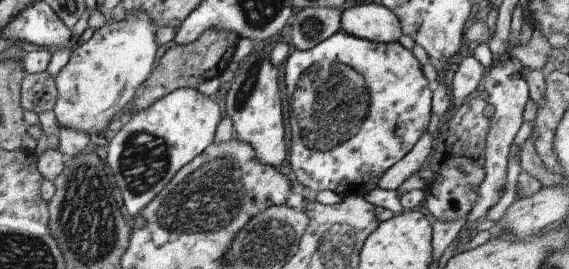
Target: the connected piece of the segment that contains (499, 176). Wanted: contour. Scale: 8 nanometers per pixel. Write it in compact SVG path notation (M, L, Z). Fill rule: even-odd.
M508 56L500 62L497 66L488 67L490 70L480 83L480 88L484 86L482 96L488 104L494 106L494 114L488 119L490 121L490 128L487 132L485 141L487 147L484 150L483 156L483 169L485 170L485 176L480 185L478 185L479 197L475 202L475 205L470 209L467 214L466 221L462 224L459 233L455 237L453 242L456 247L453 251L461 253L464 251L464 246L470 242L472 236L472 230L486 220L486 212L500 200L504 189L505 172L506 172L506 158L508 158L508 149L512 145L512 140L522 124L522 109L526 100L529 98L528 87L526 81L520 74L520 63L518 59Z

